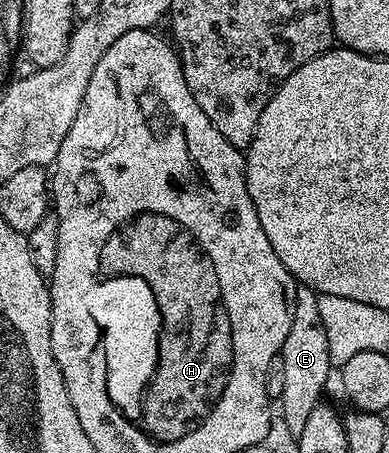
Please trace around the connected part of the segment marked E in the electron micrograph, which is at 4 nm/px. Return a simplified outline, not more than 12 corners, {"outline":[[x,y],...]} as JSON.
{"outline":[[298,287],[278,400],[302,434],[333,369],[316,295]]}

